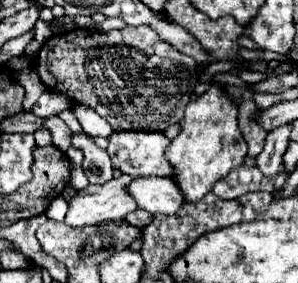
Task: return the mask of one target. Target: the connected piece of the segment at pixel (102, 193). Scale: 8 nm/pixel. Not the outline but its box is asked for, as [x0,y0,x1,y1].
[65,176,137,228]

